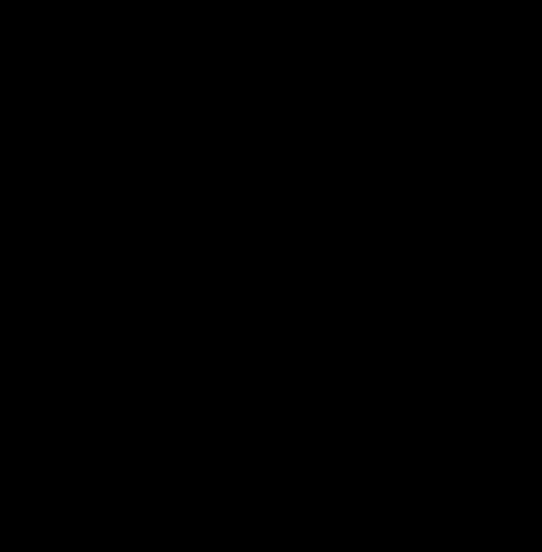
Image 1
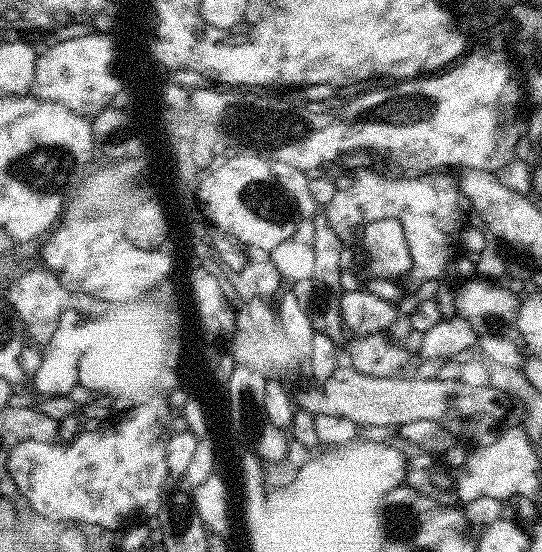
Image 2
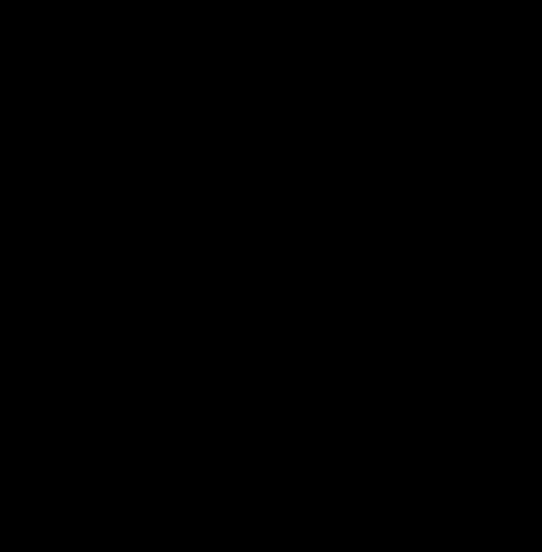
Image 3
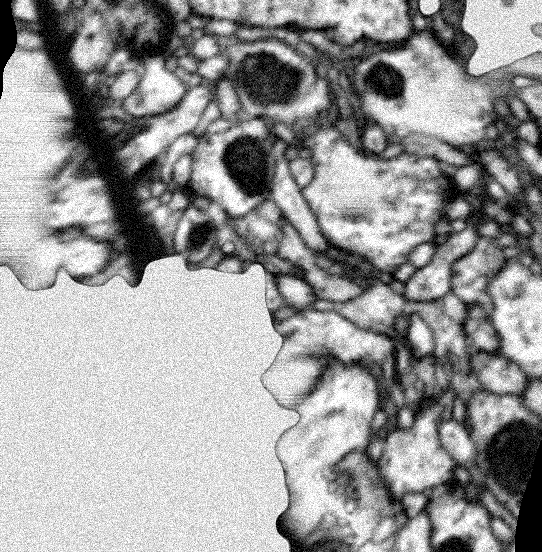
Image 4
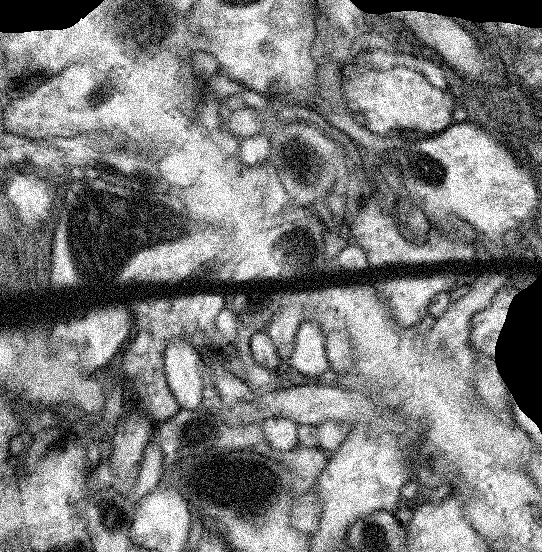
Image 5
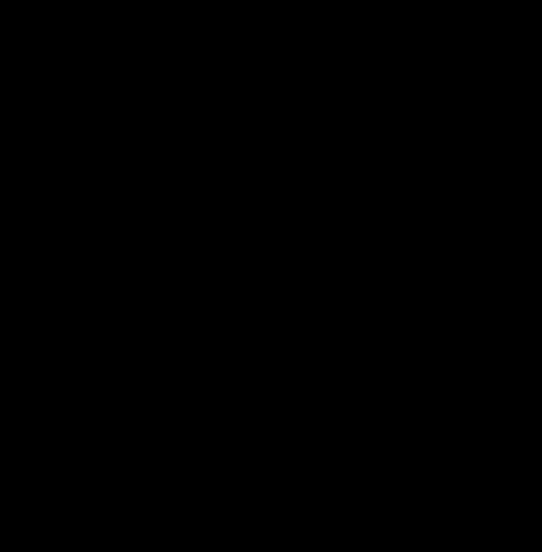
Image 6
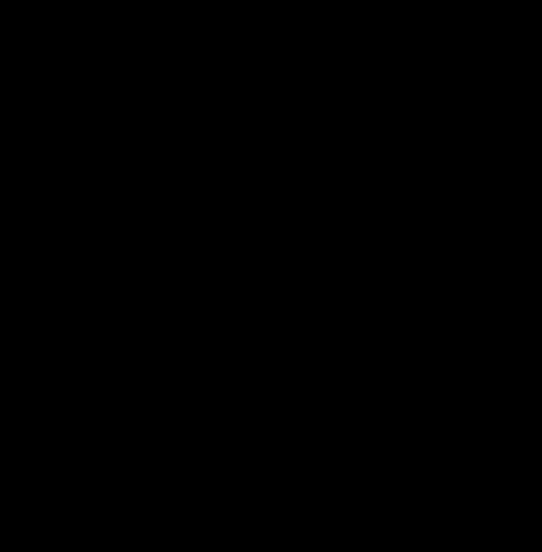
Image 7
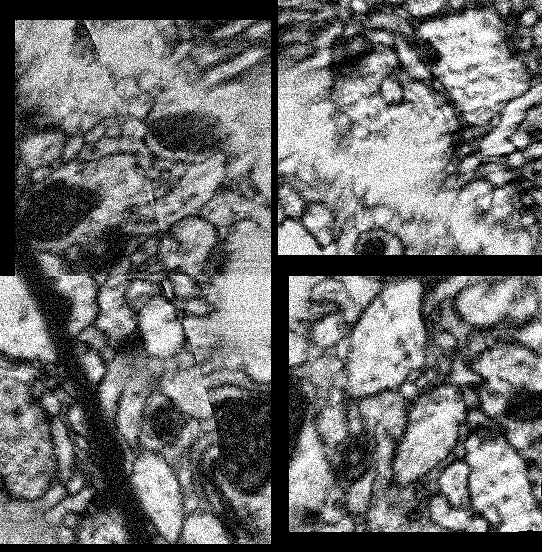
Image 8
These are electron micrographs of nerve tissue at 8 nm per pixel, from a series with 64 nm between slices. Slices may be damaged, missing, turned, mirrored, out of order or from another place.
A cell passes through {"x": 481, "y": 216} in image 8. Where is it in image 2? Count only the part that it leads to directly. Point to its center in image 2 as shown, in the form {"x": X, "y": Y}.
{"x": 490, "y": 308}

